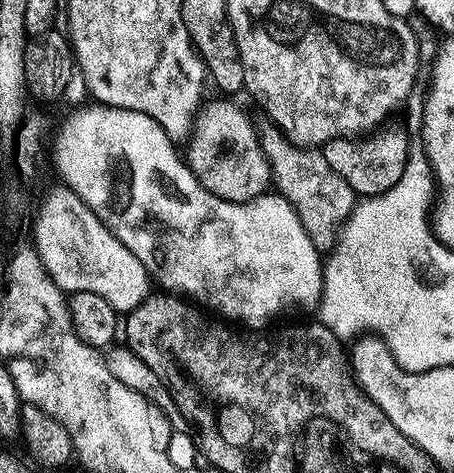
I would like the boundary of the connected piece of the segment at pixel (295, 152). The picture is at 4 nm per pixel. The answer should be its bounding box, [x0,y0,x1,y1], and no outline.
[260,126,354,253]

